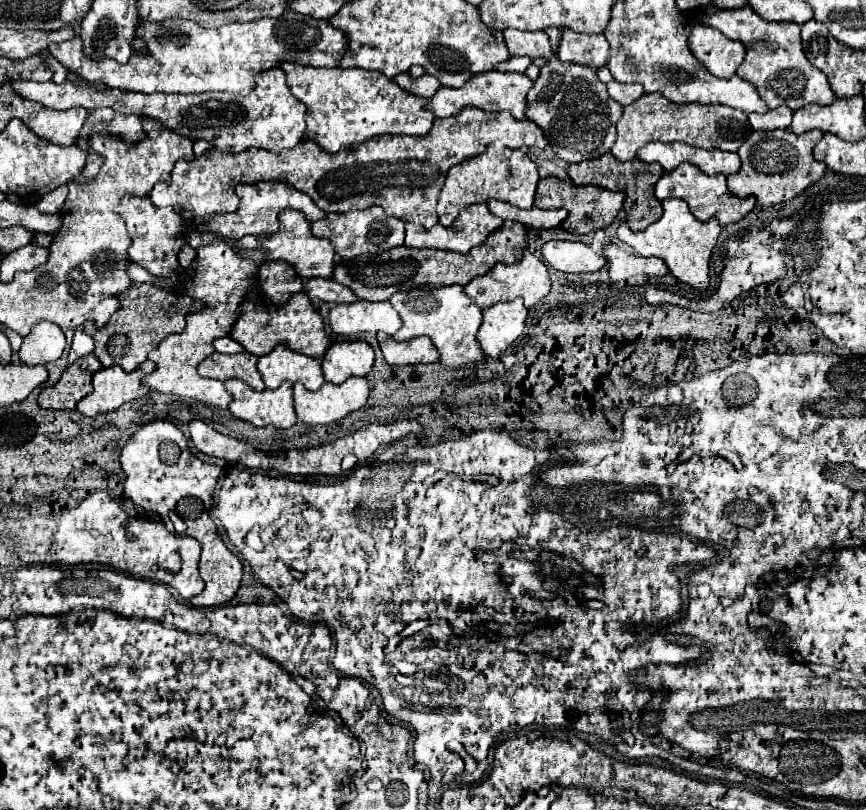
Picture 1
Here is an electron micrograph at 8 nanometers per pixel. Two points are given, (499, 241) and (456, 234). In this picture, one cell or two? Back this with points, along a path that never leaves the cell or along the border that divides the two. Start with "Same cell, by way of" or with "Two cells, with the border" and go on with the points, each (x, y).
Two cells, with the border (404, 245), (408, 248), (431, 248), (434, 250), (469, 254), (476, 246), (481, 246), (490, 237), (490, 234), (501, 228), (505, 221)

